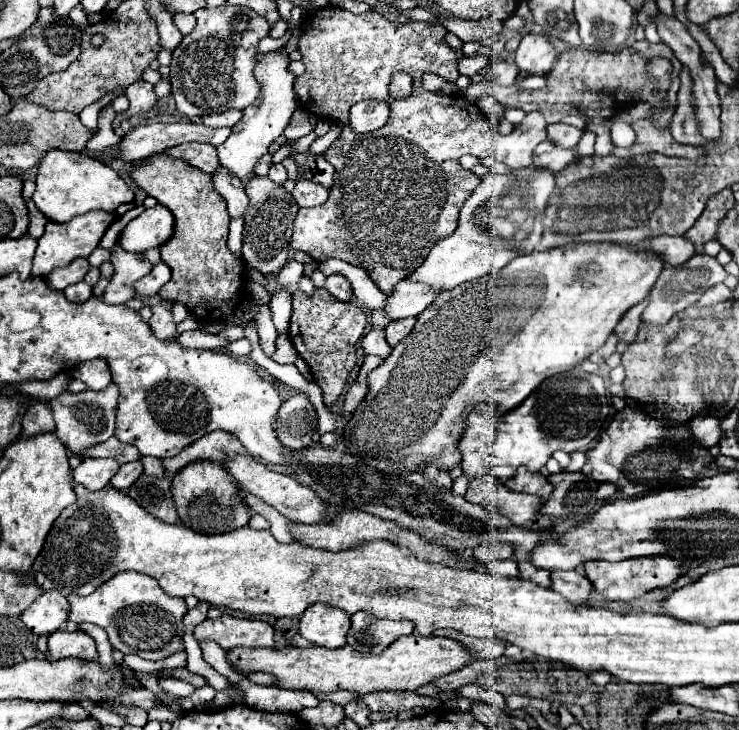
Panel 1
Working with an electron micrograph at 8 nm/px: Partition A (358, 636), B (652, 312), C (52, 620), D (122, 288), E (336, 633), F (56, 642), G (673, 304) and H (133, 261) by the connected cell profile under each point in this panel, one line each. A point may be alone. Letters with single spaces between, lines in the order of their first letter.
A
B G
C
D H
E
F

